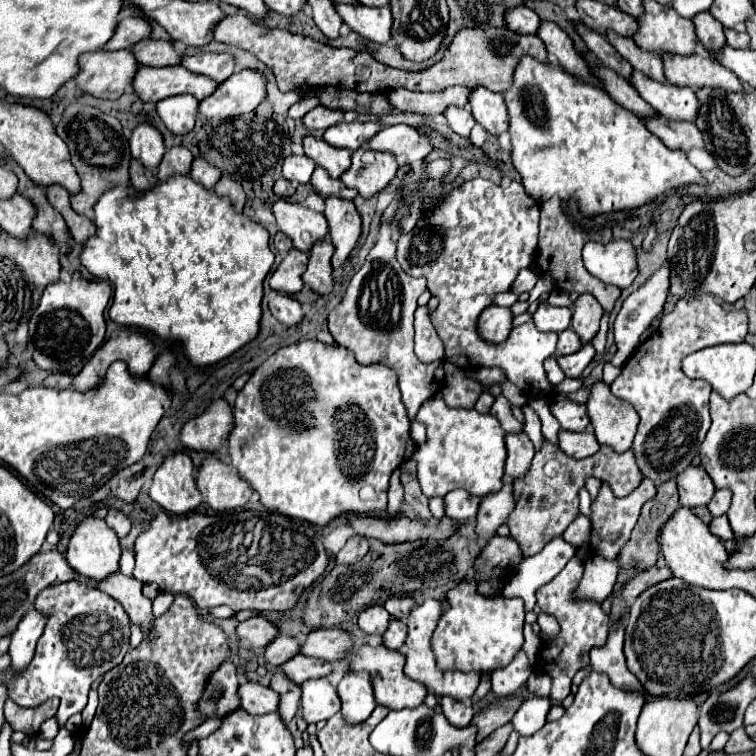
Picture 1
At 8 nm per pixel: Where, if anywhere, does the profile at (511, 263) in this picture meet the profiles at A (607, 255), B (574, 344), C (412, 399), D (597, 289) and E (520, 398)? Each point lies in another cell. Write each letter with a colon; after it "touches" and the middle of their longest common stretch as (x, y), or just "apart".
A: apart
B: touches (556, 343)
C: touches (404, 270)
D: touches (537, 232)
E: touches (517, 386)

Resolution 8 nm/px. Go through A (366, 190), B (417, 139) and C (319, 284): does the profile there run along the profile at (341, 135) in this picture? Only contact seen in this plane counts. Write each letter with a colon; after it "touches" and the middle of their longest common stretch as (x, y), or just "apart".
A: touches (358, 147)
B: touches (372, 137)
C: apart

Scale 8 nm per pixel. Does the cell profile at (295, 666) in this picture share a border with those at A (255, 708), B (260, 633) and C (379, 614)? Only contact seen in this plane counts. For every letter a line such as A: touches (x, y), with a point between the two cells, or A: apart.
A: apart
B: apart
C: apart

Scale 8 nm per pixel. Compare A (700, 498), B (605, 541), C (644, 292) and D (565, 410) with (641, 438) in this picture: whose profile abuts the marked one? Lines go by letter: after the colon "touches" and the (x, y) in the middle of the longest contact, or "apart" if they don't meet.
A: touches (683, 470)
B: touches (650, 480)
C: touches (630, 355)
D: apart

